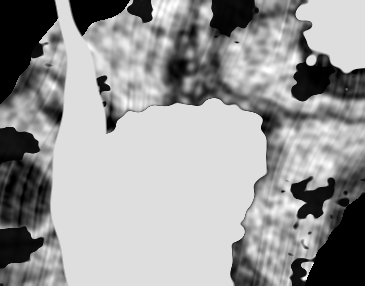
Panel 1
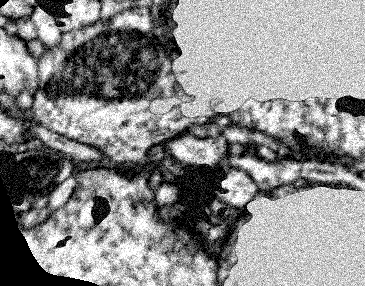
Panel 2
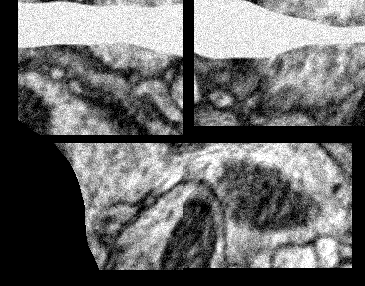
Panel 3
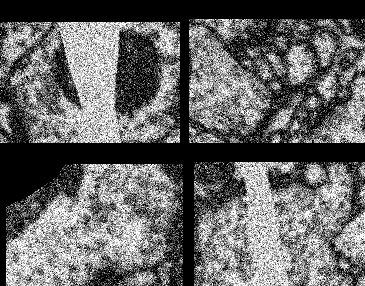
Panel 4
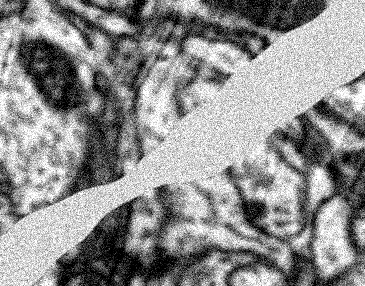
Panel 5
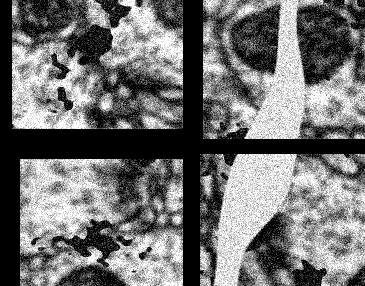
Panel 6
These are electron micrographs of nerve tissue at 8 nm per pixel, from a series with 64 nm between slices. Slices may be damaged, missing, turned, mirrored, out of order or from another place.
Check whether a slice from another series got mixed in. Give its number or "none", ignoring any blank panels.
5

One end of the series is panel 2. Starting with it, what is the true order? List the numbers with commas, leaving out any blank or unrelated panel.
2, 3, 6, 1, 4

